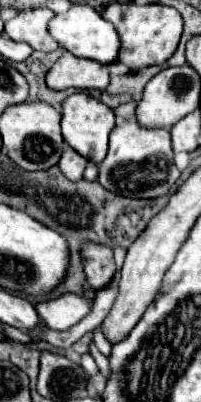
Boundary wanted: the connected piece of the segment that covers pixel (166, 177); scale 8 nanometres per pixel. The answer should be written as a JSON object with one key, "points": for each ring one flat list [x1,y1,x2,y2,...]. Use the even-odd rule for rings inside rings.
{"points":[[135,119,117,125,109,137,109,153,99,163,99,183,117,195,135,199,155,199,169,193,179,179,179,169,173,163,171,135,167,129,147,129]]}

